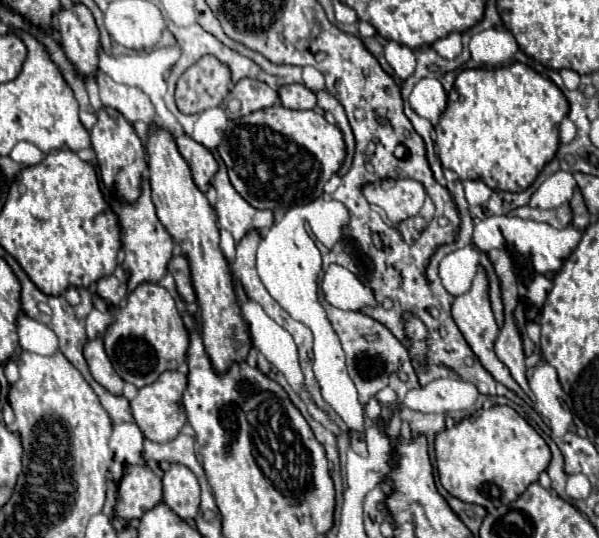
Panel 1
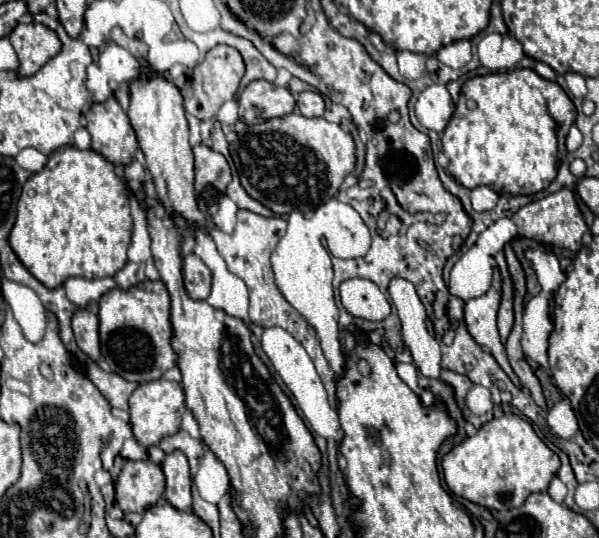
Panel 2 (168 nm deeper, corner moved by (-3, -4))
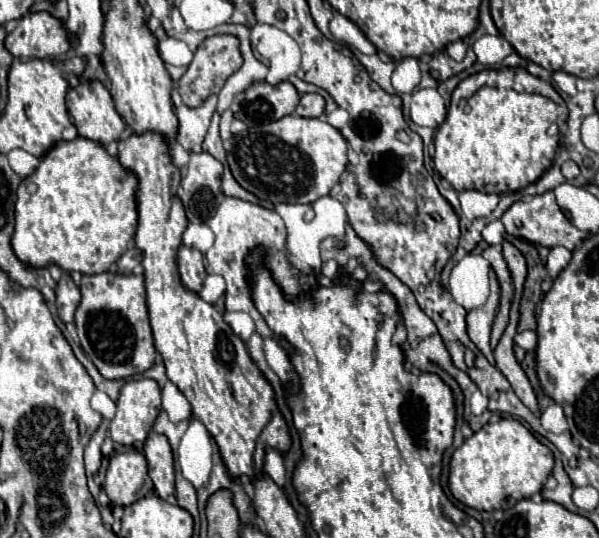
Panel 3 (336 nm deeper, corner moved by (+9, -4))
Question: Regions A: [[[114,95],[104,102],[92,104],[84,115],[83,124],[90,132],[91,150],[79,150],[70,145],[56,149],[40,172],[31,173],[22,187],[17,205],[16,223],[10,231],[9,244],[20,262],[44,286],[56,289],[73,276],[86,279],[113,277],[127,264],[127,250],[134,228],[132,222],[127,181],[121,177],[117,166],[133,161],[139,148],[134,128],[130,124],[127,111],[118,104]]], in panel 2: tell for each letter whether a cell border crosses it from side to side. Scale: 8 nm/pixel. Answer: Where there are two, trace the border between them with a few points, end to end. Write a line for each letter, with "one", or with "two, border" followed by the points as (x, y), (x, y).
A: two, border (91, 149), (112, 161), (116, 166)

